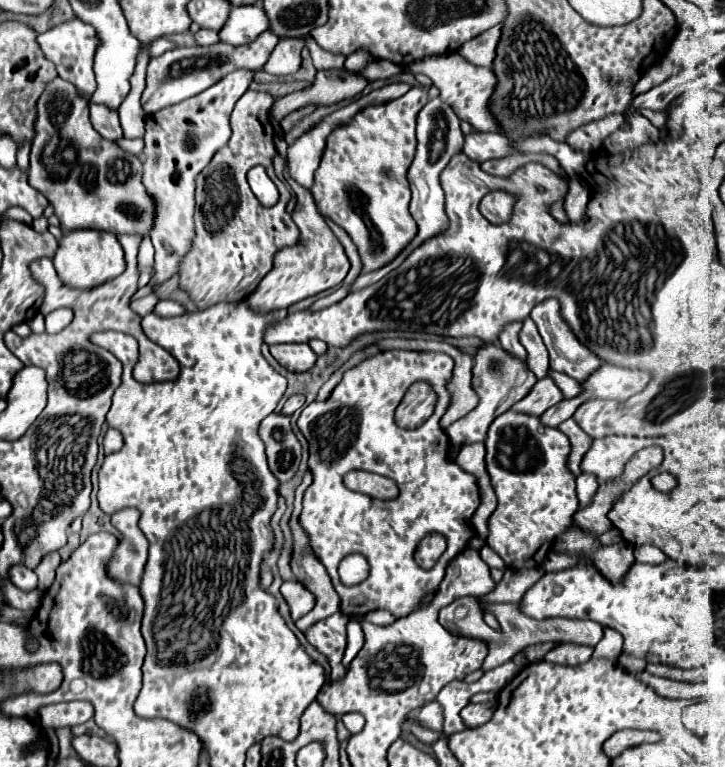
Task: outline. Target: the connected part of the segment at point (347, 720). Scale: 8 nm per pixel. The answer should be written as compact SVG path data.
M355 712L353 714L343 714L341 720L343 720L343 724L347 726L347 730L351 734L357 734L363 728L363 724L365 724L365 718L361 714L355 714Z

